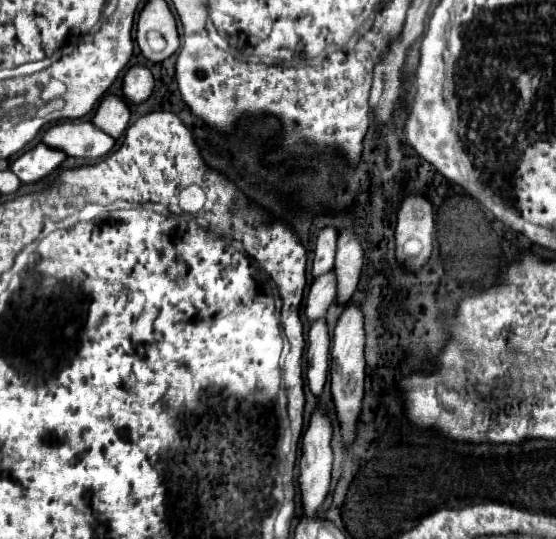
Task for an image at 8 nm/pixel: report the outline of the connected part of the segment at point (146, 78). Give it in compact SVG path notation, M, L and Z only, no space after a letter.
M136 63L124 75L124 97L130 103L142 103L154 89L154 75L148 65Z

